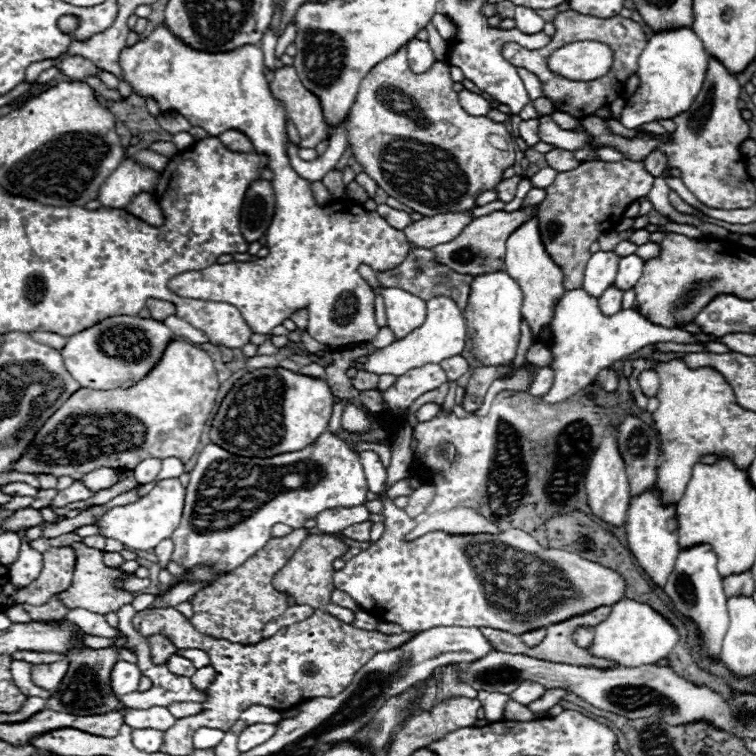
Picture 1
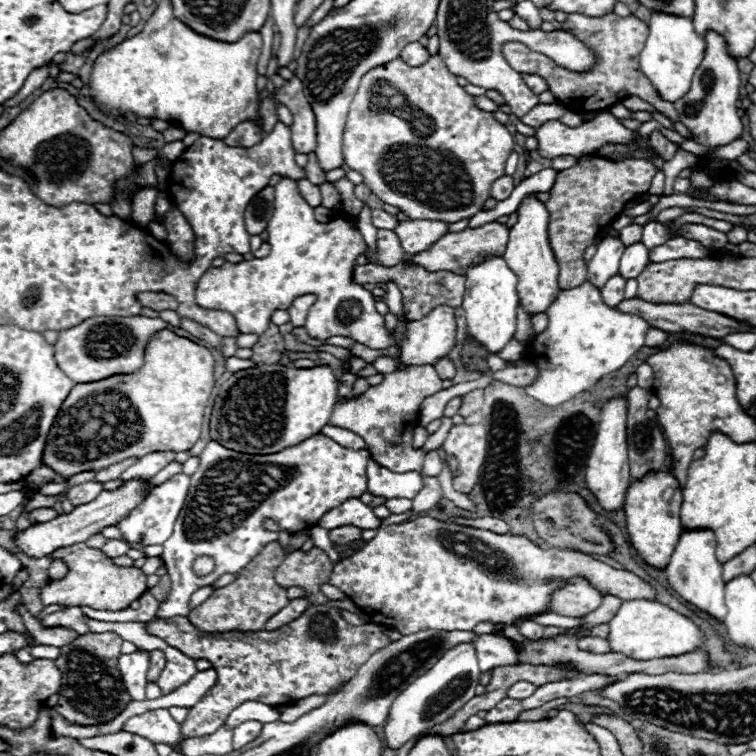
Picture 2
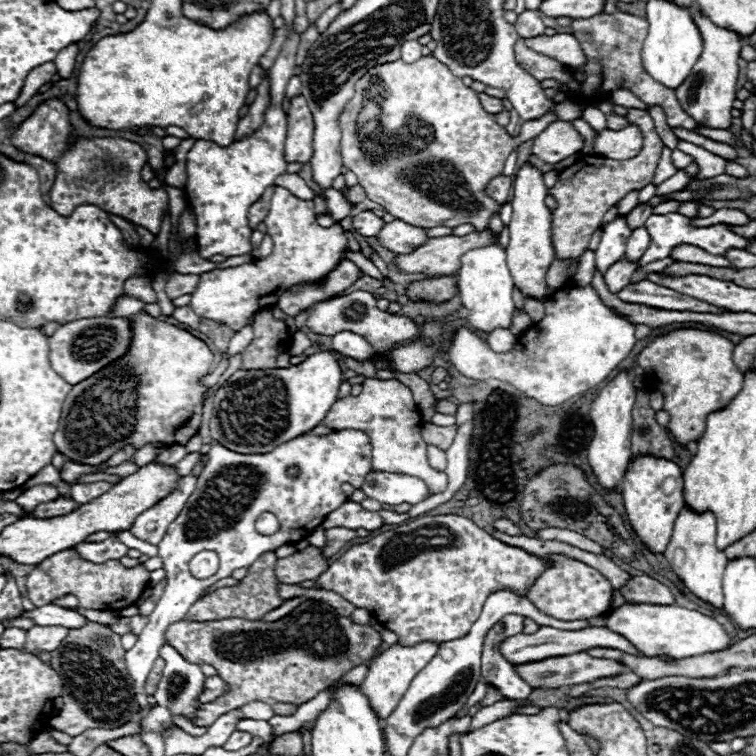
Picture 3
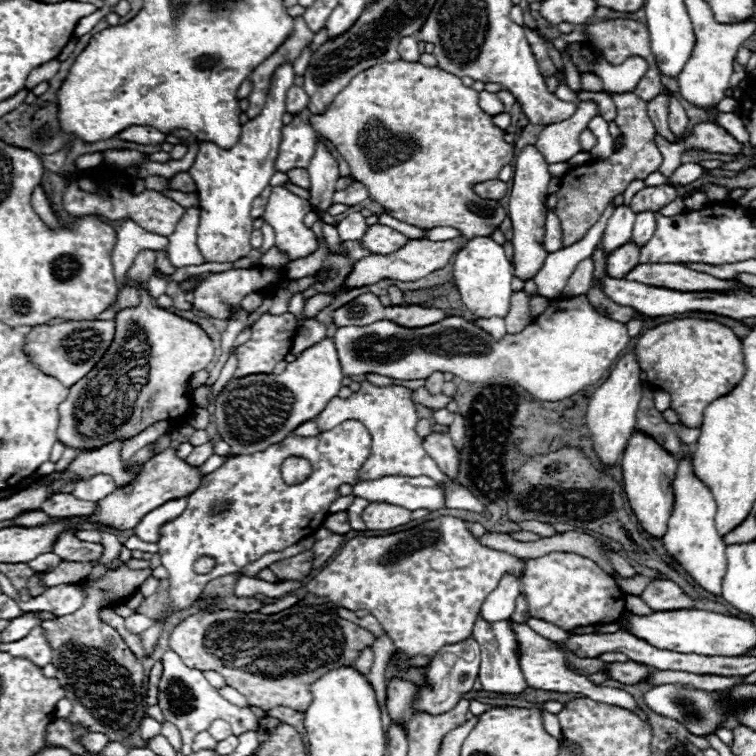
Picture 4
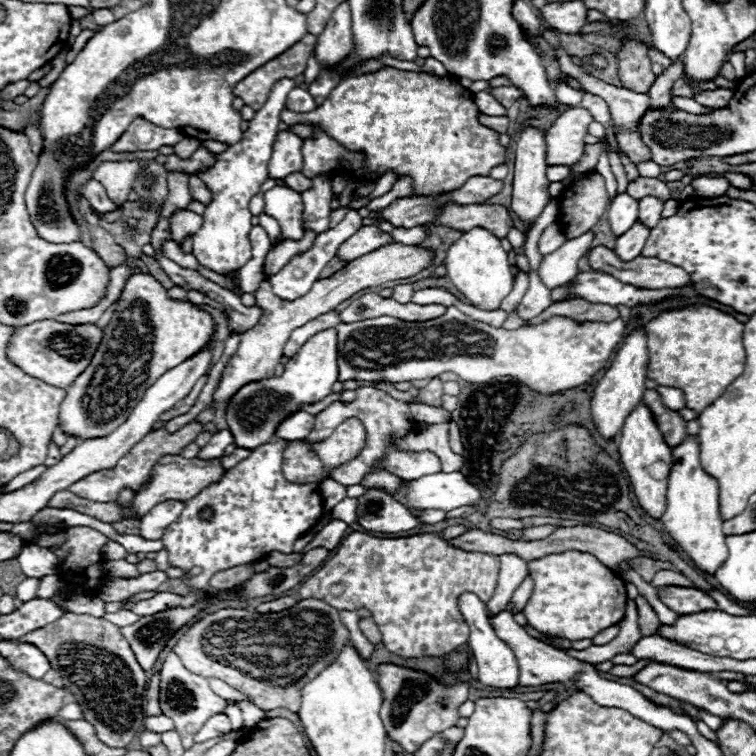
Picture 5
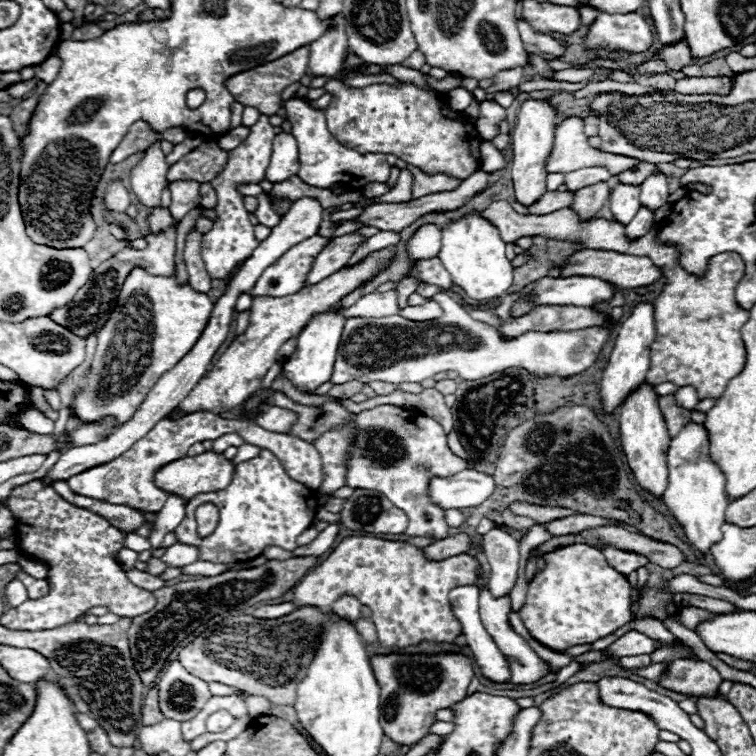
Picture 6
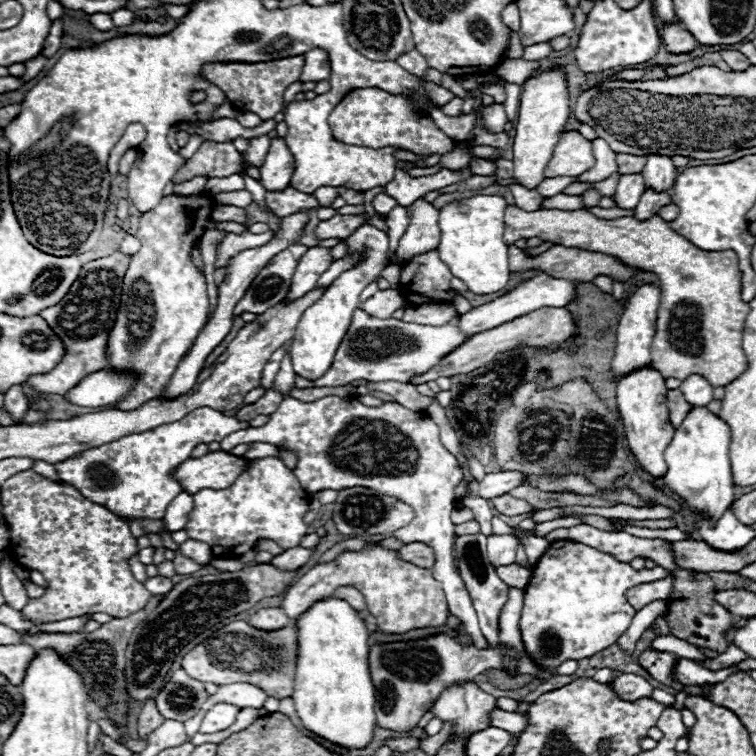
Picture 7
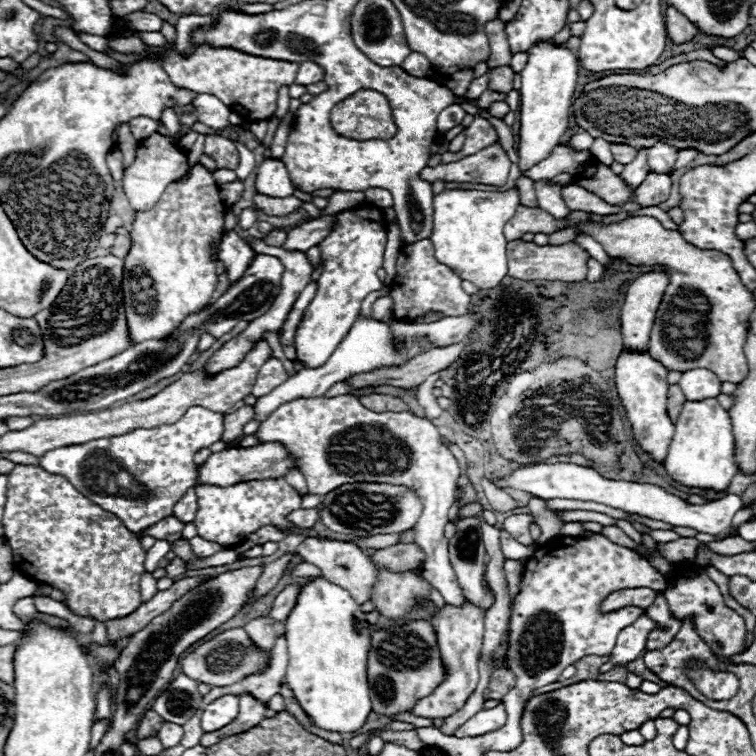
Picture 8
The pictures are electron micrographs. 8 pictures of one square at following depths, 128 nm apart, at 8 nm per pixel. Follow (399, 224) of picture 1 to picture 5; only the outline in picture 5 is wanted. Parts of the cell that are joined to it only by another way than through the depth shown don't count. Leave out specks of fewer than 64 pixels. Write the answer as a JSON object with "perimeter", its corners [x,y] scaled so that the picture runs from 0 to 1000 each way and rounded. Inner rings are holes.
{"perimeter":[[[463,275],[460,283],[458,283],[455,291],[452,291],[447,299],[442,299],[442,302],[426,307],[426,310],[418,310],[415,323],[413,323],[410,331],[405,331],[405,333],[389,339],[389,341],[386,341],[386,344],[384,344],[370,360],[365,360],[365,362],[360,362],[360,365],[352,365],[352,370],[357,373],[362,389],[370,392],[373,397],[392,397],[392,394],[402,392],[402,389],[410,384],[410,378],[423,368],[426,354],[442,341],[444,328],[447,328],[458,315],[463,315],[474,302],[479,302],[479,288],[474,286],[471,278]]]}

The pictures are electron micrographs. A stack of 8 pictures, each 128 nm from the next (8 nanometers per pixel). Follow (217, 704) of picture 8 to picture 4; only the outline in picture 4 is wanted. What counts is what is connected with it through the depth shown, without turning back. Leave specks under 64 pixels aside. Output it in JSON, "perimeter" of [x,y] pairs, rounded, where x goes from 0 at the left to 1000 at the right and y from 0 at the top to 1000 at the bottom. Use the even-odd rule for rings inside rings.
{"perimeter":[[[292,951],[283,952],[274,967],[286,981],[291,981],[291,979],[296,979],[296,976],[302,976],[302,974],[307,971],[307,968],[304,968],[304,958],[302,958],[299,952]]]}

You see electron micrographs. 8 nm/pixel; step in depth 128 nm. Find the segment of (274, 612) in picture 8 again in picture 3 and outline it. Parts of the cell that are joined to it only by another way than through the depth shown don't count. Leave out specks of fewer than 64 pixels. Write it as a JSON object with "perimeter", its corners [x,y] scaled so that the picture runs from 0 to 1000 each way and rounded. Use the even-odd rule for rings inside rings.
{"perimeter":[[[590,680],[561,683],[561,688],[553,685],[540,696],[526,696],[524,701],[508,704],[492,712],[492,717],[463,722],[444,743],[431,751],[429,759],[418,765],[418,772],[426,780],[450,786],[471,804],[489,807],[492,815],[497,815],[505,825],[519,828],[521,839],[526,841],[526,852],[550,854],[553,849],[585,852],[616,841],[624,825],[632,820],[646,786],[675,778],[683,786],[693,788],[698,775],[717,759],[717,754],[720,743],[712,735],[664,720],[614,683]],[[558,712],[561,717],[556,717]],[[664,767],[675,767],[675,772],[669,775]]]}

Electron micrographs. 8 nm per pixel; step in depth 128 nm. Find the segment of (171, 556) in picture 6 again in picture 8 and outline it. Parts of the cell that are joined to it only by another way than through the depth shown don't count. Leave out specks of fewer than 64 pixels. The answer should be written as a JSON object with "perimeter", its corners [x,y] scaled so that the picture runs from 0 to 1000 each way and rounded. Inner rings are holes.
{"perimeter":[[[262,709],[251,712],[251,722],[254,722],[254,728],[257,728],[262,735],[280,735],[280,733],[286,733],[286,730],[302,728],[299,722],[291,722],[291,720],[286,720],[286,717],[278,717],[278,714],[270,714],[270,712],[262,712]]]}

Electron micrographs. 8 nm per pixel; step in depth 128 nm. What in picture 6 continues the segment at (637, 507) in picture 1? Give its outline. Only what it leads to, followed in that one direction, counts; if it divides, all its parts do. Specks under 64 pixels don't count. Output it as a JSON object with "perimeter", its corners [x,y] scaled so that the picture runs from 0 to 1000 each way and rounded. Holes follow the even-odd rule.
{"perimeter":[[[852,505],[847,513],[836,516],[836,521],[817,540],[817,558],[820,558],[823,595],[831,606],[831,616],[836,619],[844,640],[857,651],[862,651],[865,656],[876,656],[884,640],[881,595],[886,587],[886,574],[870,537],[870,521],[865,519],[862,508]]]}

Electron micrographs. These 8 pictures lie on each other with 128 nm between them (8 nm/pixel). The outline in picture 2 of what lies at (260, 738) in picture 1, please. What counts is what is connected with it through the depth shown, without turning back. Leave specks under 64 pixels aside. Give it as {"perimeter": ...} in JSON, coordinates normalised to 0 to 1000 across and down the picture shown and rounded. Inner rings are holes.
{"perimeter":[[[336,952],[312,960],[312,963],[310,963],[310,976],[307,976],[310,992],[315,992],[315,989],[320,989],[323,984],[333,981],[333,979],[344,971],[344,966],[347,966],[347,958],[344,958],[344,955],[336,955]]]}

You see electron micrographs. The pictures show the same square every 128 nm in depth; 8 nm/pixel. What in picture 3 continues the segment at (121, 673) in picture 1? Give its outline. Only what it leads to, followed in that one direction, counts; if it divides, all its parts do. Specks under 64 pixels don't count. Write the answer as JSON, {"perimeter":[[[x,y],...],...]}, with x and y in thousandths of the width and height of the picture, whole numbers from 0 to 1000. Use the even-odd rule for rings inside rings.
{"perimeter":[[[447,569],[431,577],[399,574],[354,601],[315,601],[283,587],[275,598],[275,616],[262,630],[262,643],[243,669],[241,680],[222,696],[220,709],[209,720],[209,735],[220,754],[220,778],[206,799],[204,810],[196,815],[196,825],[183,839],[177,857],[167,862],[167,881],[177,899],[180,929],[196,943],[200,935],[194,919],[188,915],[196,889],[201,886],[209,860],[220,852],[220,828],[243,820],[251,802],[265,791],[265,786],[286,772],[288,767],[304,762],[312,751],[336,746],[349,730],[362,730],[376,720],[392,720],[407,712],[455,661],[452,640],[460,638],[476,646],[484,627],[489,624],[489,579],[479,569]],[[384,614],[397,616],[399,627],[394,632],[378,630]],[[347,677],[360,677],[368,685],[370,701],[360,709],[347,709],[339,704],[336,690]],[[267,728],[280,728],[291,735],[291,751],[283,762],[262,767],[251,759],[249,746],[254,735]]]}

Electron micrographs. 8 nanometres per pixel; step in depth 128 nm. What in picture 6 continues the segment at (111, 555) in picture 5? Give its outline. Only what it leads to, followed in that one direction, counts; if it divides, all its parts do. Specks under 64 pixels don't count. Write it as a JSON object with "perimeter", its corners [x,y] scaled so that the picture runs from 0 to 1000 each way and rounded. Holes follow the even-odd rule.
{"perimeter":[[[161,725],[159,733],[156,733],[156,741],[159,741],[159,746],[161,746],[164,754],[175,754],[177,746],[183,743],[183,730],[169,728],[169,725]]]}

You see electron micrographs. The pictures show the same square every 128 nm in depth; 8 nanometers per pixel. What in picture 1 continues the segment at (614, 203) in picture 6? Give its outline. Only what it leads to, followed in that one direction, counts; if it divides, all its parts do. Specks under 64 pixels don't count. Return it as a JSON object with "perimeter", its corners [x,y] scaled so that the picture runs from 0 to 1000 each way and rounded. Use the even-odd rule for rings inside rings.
{"perimeter":[[[788,333],[780,339],[780,347],[775,349],[772,376],[770,381],[783,389],[786,394],[794,394],[796,386],[812,376],[815,360],[817,360],[820,339],[815,333]]]}

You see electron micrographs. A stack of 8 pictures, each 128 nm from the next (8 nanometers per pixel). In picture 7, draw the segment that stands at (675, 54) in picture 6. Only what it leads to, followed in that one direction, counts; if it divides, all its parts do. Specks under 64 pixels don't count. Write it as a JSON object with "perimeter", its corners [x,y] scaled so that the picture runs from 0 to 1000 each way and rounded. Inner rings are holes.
{"perimeter":[[[892,29],[886,34],[876,34],[873,48],[876,48],[876,56],[878,56],[881,66],[892,69],[892,71],[913,69],[913,66],[918,66],[923,61],[918,48],[913,48],[913,42],[899,29]]]}

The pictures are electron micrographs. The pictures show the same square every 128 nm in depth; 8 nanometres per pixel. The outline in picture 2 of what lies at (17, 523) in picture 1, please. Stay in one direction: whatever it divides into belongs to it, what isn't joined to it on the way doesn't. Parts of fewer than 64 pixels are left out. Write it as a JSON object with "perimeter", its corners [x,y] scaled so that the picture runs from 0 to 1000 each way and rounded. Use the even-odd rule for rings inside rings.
{"perimeter":[[[48,672],[40,677],[40,690],[42,693],[50,693],[50,690],[63,690],[63,688],[71,688],[77,683],[77,675],[74,672]]]}

